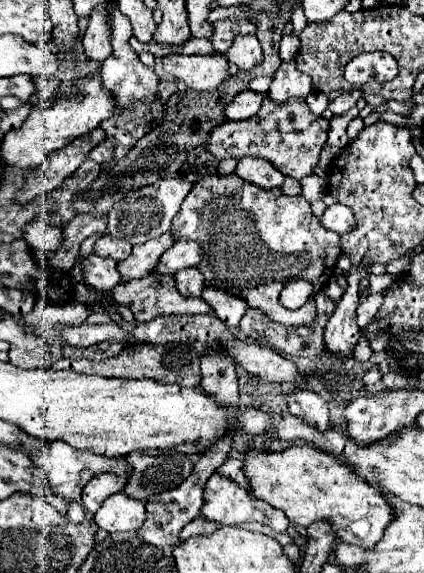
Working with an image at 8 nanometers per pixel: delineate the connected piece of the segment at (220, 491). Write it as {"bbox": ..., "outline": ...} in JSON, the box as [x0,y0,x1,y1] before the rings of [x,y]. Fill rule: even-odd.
{"bbox":[201,472,289,534],"outline":[[[217,472],[205,482],[201,516],[205,516],[211,522],[217,522],[219,526],[235,526],[235,524],[241,524],[241,522],[259,522],[259,524],[271,526],[277,534],[285,532],[287,526],[289,526],[289,520],[285,518],[285,514],[281,510],[275,510],[261,500],[255,500],[245,488],[239,488],[235,482],[231,482],[225,476],[219,476]]]}

